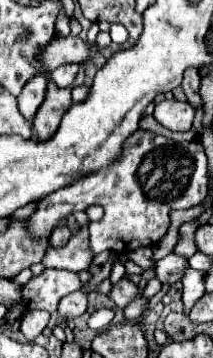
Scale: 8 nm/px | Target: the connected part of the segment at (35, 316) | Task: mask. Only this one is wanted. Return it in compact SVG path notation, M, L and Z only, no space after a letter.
M29 311L21 319L21 333L25 335L25 339L33 341L47 327L47 321L49 321L49 313L45 313L45 311Z

